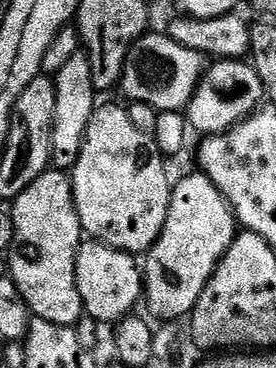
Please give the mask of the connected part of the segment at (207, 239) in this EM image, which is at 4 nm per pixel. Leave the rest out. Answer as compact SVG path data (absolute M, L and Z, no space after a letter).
M195 173L173 184L166 224L144 259L144 303L156 318L162 319L158 321L185 320L193 312L235 234L236 220L230 202L210 178Z

